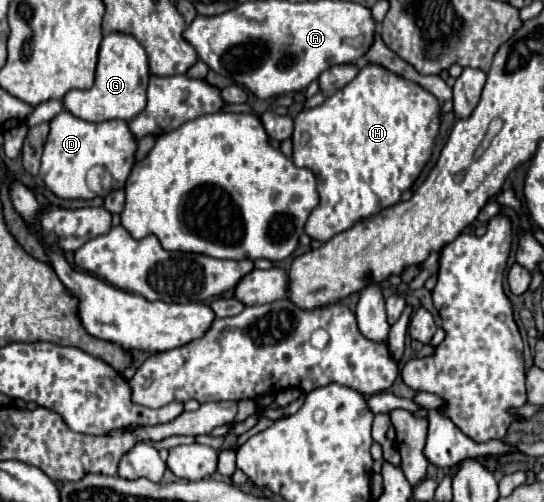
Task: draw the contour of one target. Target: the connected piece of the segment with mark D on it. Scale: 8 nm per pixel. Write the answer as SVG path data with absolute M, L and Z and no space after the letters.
M63 111L51 121L51 131L41 157L39 175L43 183L61 199L93 199L95 193L87 189L87 183L85 183L87 171L95 165L105 167L113 177L109 191L121 189L131 173L131 167L135 161L135 147L137 147L135 137L129 131L125 121L89 123L73 117L69 111Z

